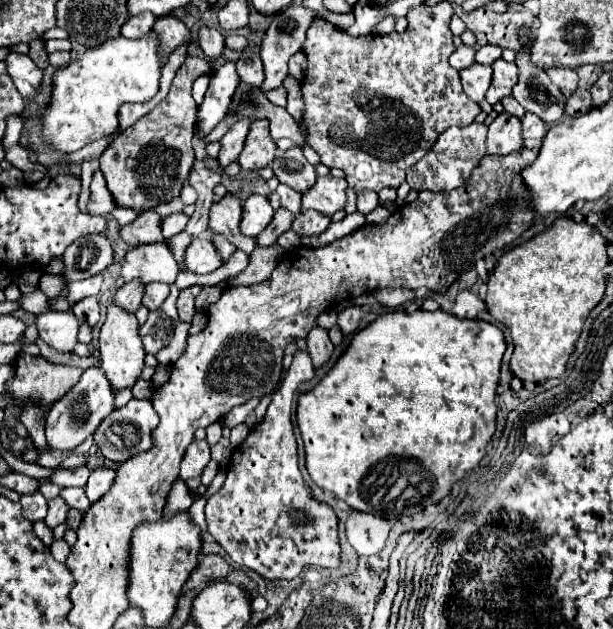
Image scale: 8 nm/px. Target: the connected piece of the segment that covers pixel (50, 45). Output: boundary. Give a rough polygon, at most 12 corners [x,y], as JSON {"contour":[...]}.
{"contour":[[69,39],[45,41],[45,51],[71,51]]}

